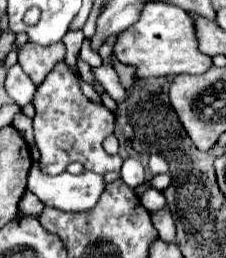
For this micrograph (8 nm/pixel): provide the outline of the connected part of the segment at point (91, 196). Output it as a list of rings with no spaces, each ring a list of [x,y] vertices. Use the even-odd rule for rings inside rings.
[[[35,167],[29,171],[29,191],[43,201],[47,207],[55,207],[61,211],[87,211],[91,209],[101,193],[105,191],[107,183],[101,175],[83,171],[79,175],[71,173],[61,173],[55,177],[49,177],[41,173]]]

